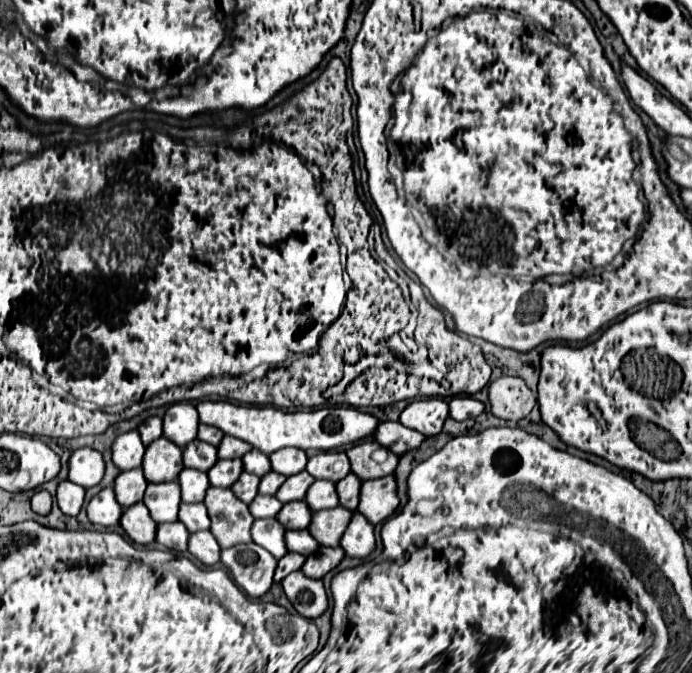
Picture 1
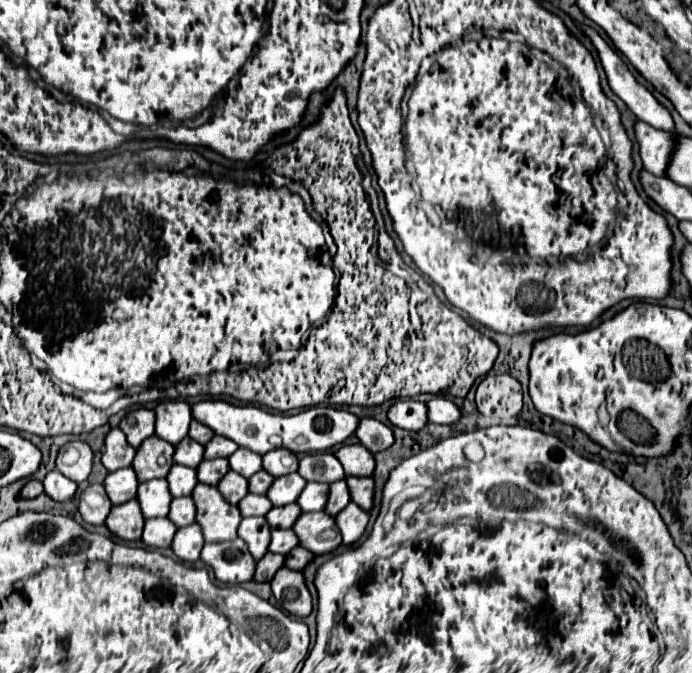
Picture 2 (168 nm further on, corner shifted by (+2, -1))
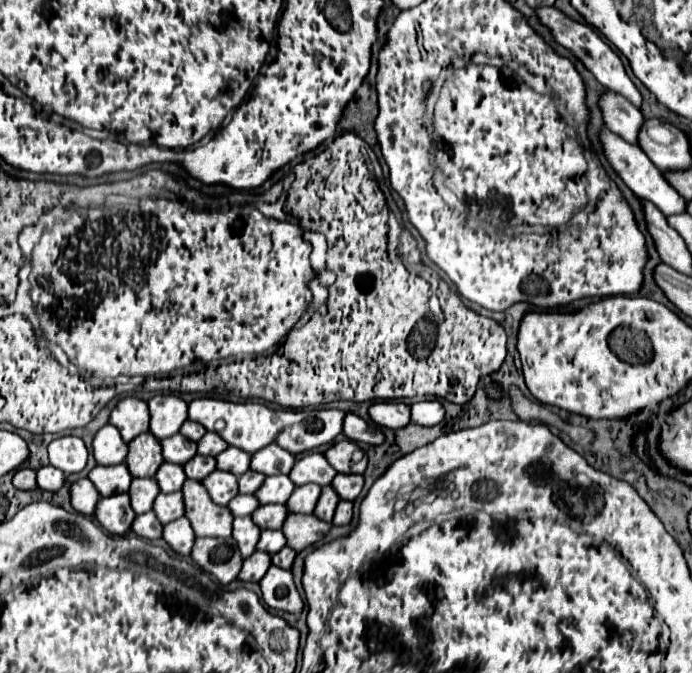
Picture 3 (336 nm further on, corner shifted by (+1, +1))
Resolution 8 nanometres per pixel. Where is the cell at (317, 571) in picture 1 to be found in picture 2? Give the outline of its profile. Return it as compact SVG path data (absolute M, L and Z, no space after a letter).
M296 546L292 552L286 554L286 558L284 558L284 566L286 566L286 568L292 568L292 570L302 570L312 558L314 558L312 552L304 550L302 546Z

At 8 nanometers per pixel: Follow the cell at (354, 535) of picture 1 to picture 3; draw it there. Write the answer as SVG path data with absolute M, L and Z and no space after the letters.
M341 500L337 510L335 510L335 516L333 516L333 524L335 526L347 526L353 518L353 502L349 500Z

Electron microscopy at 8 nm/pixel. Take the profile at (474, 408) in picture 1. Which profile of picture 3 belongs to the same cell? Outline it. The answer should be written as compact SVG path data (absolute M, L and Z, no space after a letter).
M423 400L411 404L411 420L421 426L435 426L443 422L445 408L439 400Z

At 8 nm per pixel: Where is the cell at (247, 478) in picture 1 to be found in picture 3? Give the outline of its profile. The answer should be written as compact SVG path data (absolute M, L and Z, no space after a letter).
M215 470L213 474L209 474L209 478L205 478L205 488L211 494L213 502L227 506L237 494L239 494L239 484L237 484L237 476L231 472L223 472L223 470Z

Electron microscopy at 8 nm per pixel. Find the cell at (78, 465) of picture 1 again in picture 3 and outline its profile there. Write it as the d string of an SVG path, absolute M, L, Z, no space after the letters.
M61 436L49 444L51 466L63 470L65 474L77 474L87 466L85 442L77 436Z

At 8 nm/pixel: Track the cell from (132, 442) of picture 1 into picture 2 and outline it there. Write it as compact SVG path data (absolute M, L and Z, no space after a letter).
M112 428L104 438L104 452L102 452L102 464L108 472L128 468L132 466L136 450L126 442L124 432L120 428Z

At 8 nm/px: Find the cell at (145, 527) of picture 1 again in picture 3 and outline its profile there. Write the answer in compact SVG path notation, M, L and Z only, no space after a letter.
M115 494L109 498L101 498L101 504L95 510L95 518L99 520L99 524L117 536L123 536L131 530L133 518L137 514L131 508L129 502L129 494Z

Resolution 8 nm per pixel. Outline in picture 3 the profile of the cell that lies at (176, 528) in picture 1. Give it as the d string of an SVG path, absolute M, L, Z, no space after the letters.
M145 512L145 514L137 516L131 530L137 536L147 538L147 540L159 540L163 536L163 524L157 520L157 516L153 512Z

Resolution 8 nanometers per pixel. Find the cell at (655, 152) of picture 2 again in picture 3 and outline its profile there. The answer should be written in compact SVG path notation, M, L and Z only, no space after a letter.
M607 92L601 98L599 106L603 110L605 126L629 144L637 144L637 136L645 122L645 116L629 100L615 92Z

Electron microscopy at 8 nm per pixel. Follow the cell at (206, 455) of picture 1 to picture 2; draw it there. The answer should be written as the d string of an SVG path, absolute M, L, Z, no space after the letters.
M184 438L180 444L176 444L174 448L174 462L188 466L188 468L196 468L204 458L204 446L196 444L190 438Z

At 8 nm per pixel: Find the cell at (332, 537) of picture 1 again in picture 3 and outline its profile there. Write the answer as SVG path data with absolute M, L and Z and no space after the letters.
M289 514L281 530L287 538L287 544L295 552L301 552L323 540L325 534L331 530L331 524L315 518L315 514Z

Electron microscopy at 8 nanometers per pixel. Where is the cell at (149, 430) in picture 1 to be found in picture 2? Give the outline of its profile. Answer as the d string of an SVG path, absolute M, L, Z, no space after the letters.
M138 408L126 414L120 422L120 430L126 434L128 444L138 448L142 440L154 434L154 412L148 408Z

